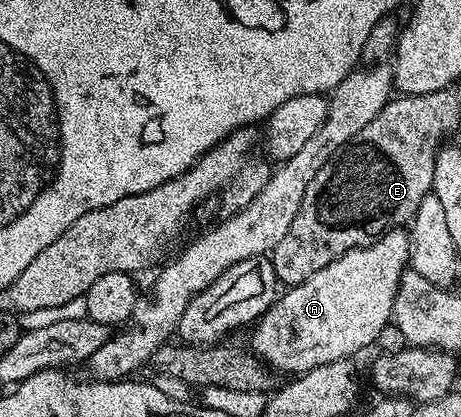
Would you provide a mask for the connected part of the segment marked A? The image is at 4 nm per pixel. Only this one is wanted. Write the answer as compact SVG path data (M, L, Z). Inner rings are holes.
M407 230L388 231L369 247L355 247L338 261L330 261L326 269L318 269L314 277L291 288L277 298L264 315L254 324L251 350L277 372L289 371L289 376L299 377L318 365L347 360L368 345L373 346L380 331L391 322L393 303L396 300L400 279L410 263L410 235Z

